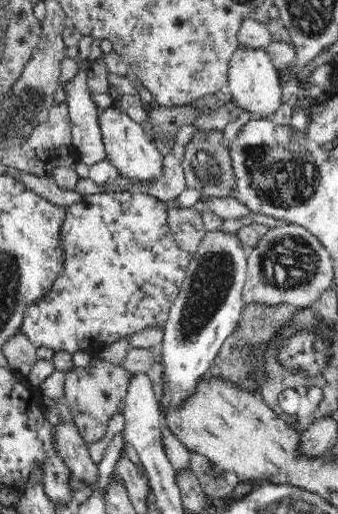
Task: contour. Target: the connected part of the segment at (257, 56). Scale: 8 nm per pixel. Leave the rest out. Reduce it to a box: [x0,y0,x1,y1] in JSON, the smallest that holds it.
[226,47,283,119]

